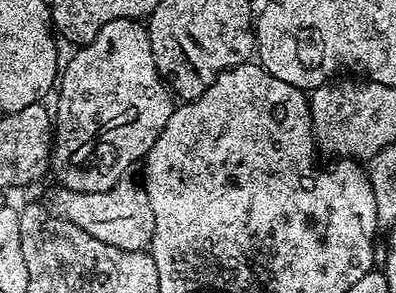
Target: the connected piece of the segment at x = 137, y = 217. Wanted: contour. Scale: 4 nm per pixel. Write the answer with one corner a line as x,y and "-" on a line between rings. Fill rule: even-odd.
121,179
120,183
105,192
75,192
57,187
51,207
60,219
69,220
74,226
86,230
86,234
98,238
98,242
106,242
106,246
118,246
131,252
147,249
154,234
154,210
150,208
146,190
137,181
135,184
128,179

